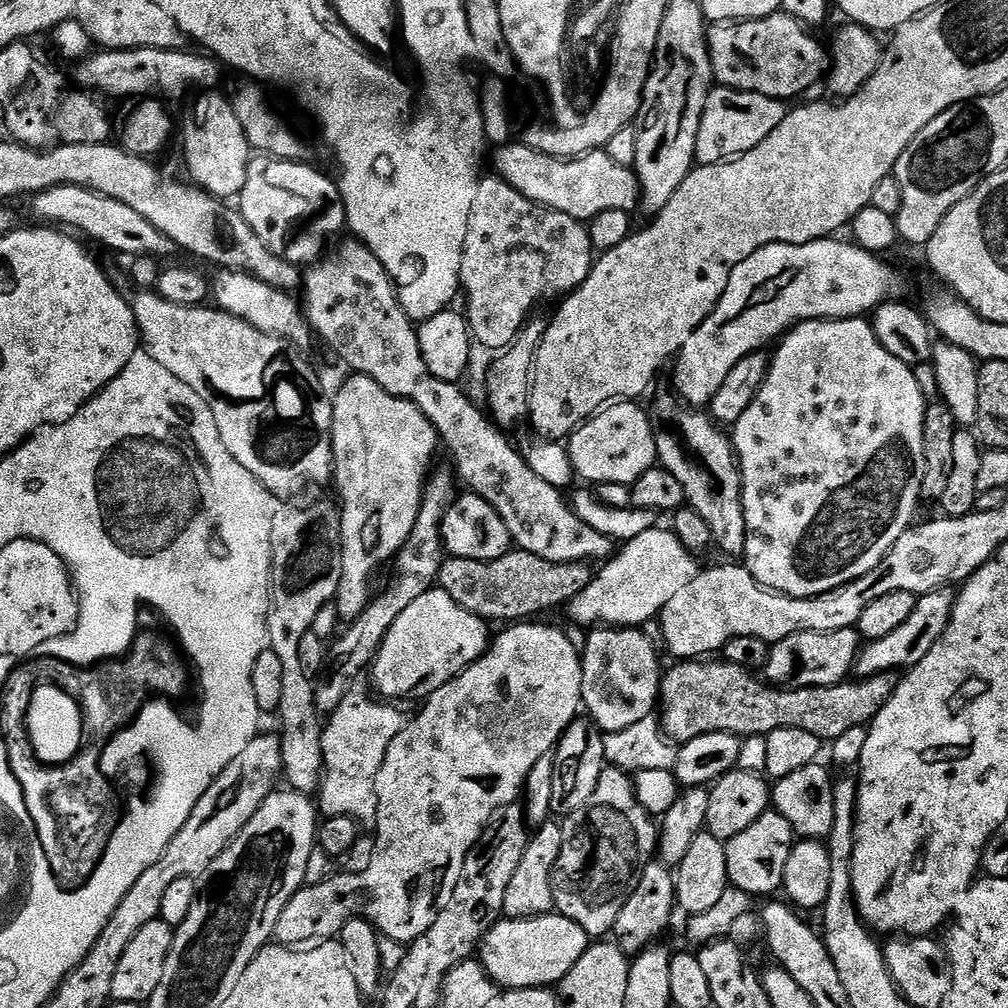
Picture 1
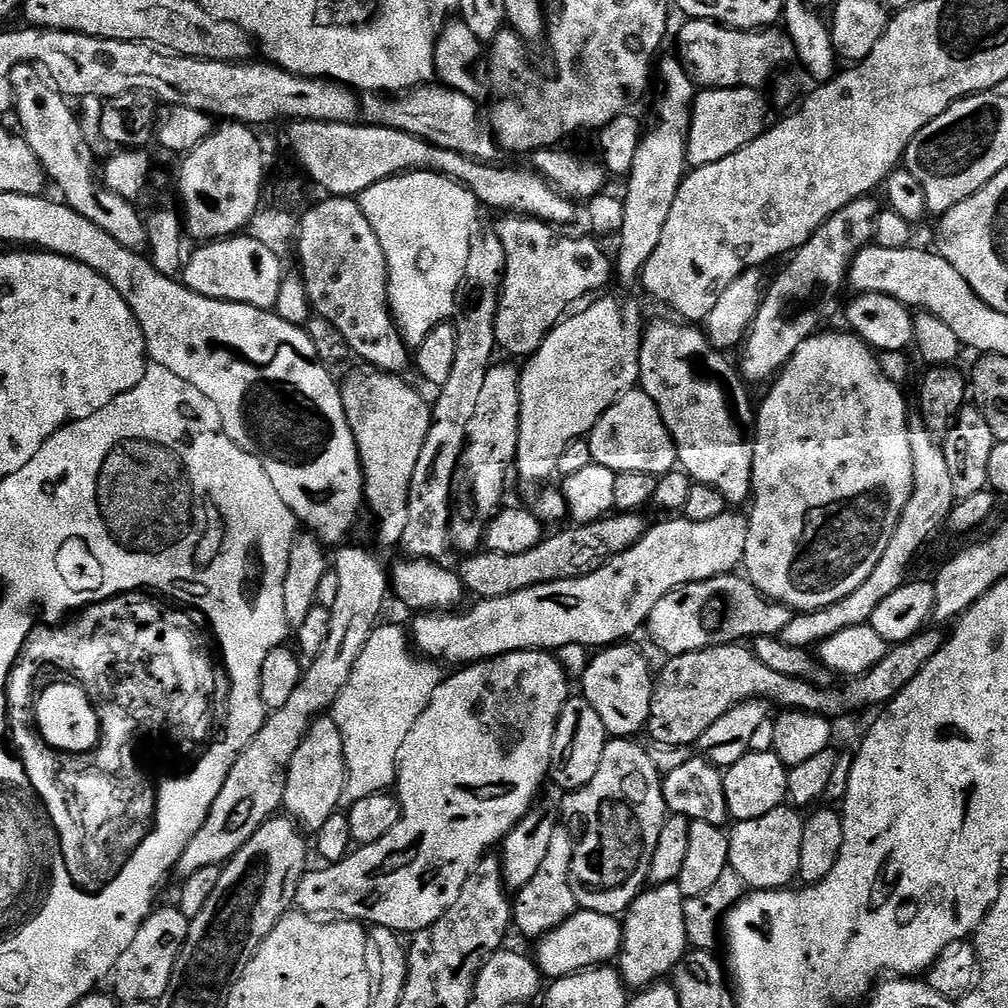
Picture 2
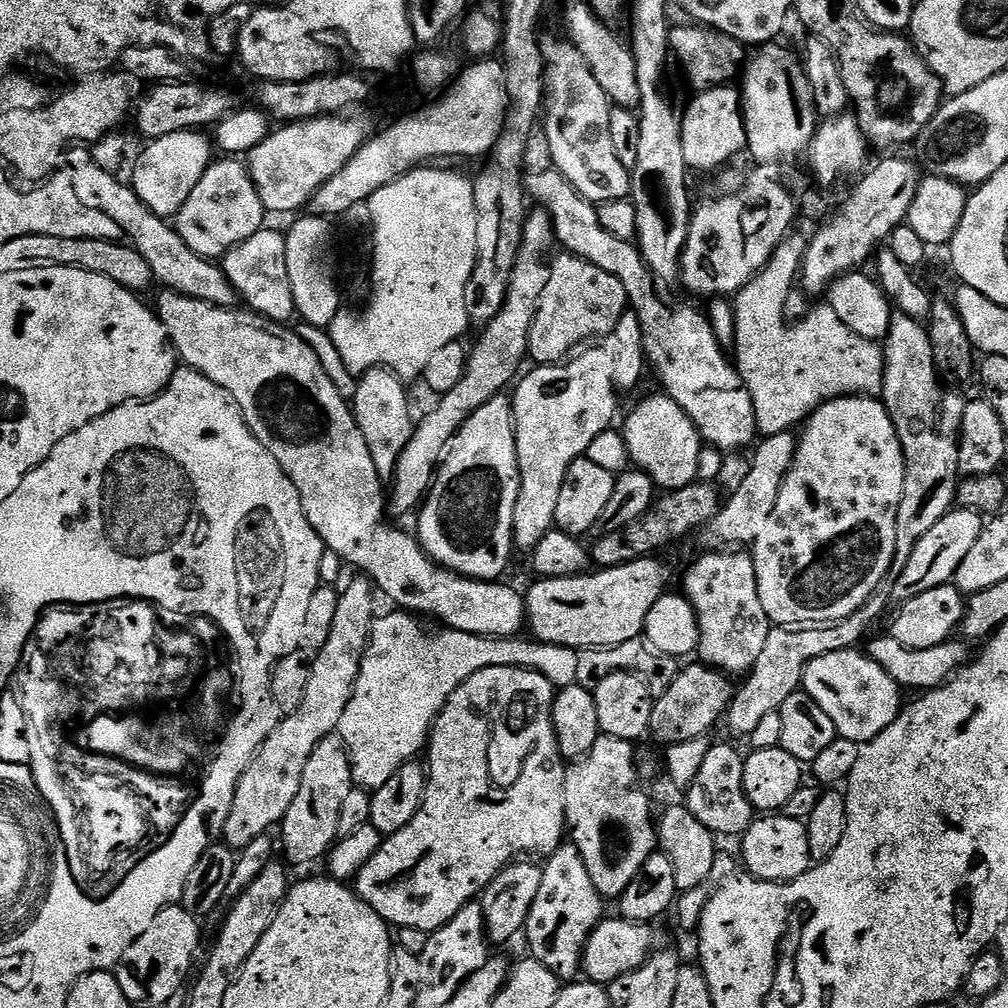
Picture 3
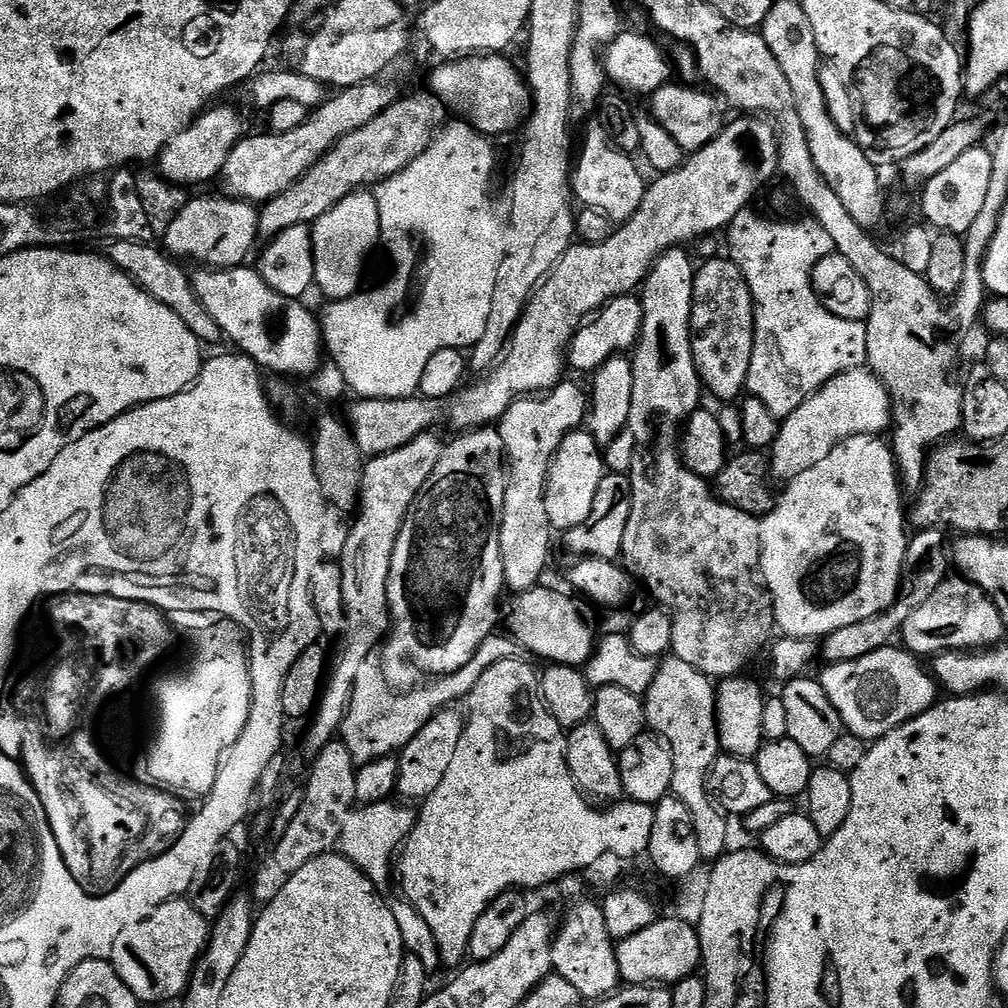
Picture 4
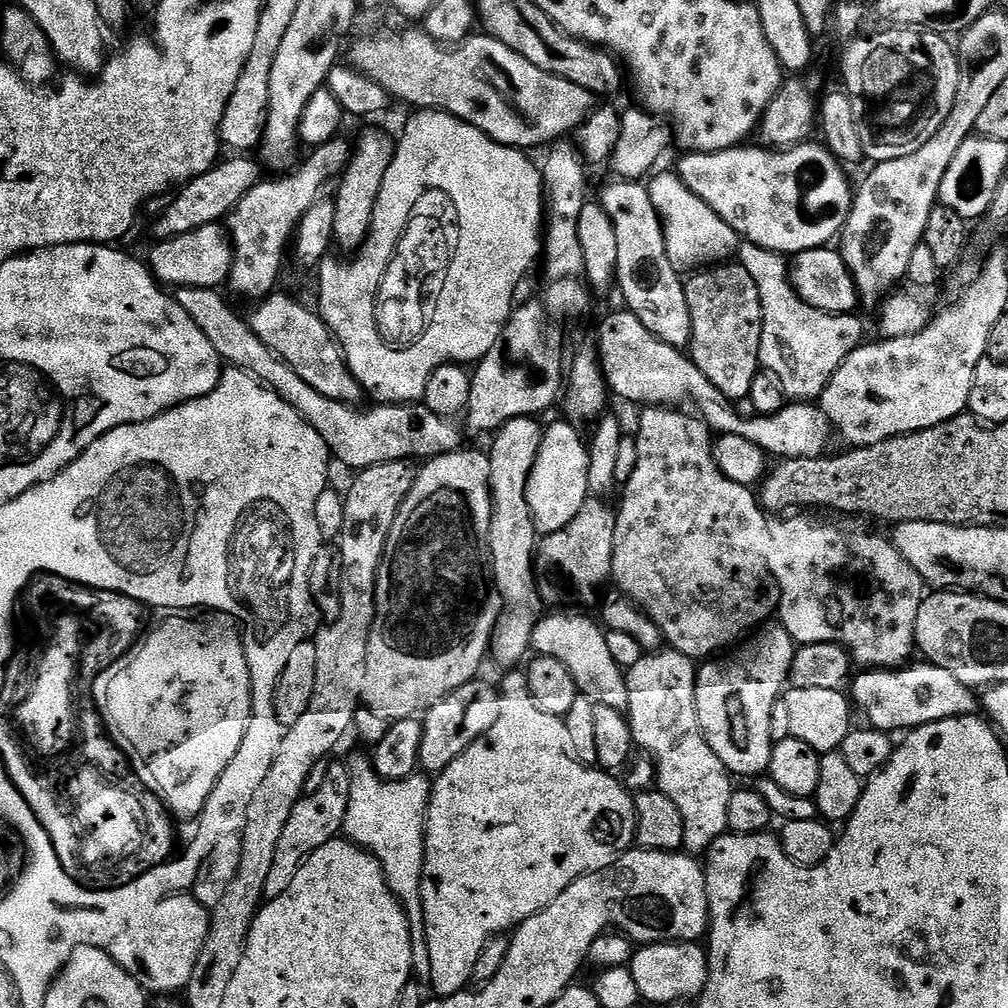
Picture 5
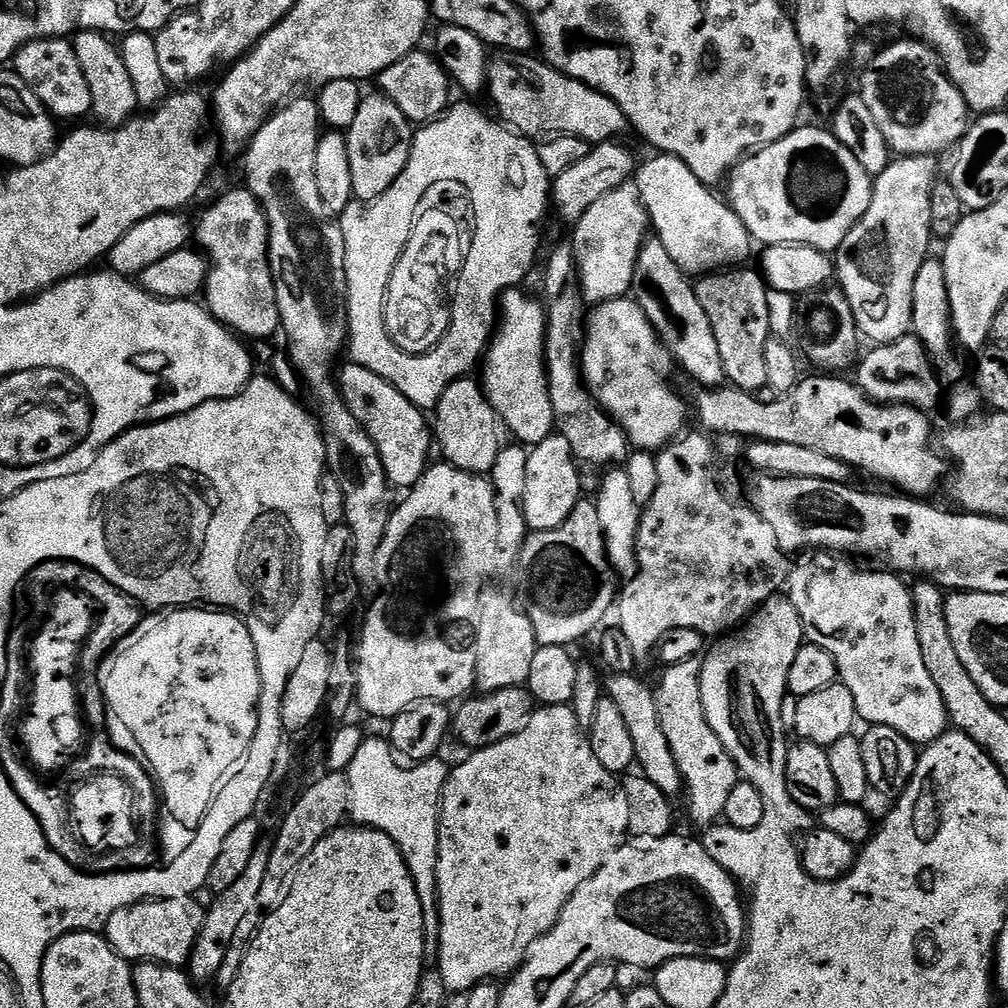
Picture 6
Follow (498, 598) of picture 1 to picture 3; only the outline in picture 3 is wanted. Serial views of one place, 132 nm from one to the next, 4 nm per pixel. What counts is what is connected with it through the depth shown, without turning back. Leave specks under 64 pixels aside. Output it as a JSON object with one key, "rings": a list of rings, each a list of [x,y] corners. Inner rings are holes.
{"rings":[[[693,482],[681,488],[665,491],[652,507],[647,508],[634,522],[613,532],[597,535],[597,540],[590,545],[591,563],[596,564],[597,569],[603,570],[629,564],[631,560],[642,560],[659,553],[656,551],[666,544],[690,535],[695,528],[703,529],[711,524],[722,507],[722,496],[711,483],[700,483]]]}

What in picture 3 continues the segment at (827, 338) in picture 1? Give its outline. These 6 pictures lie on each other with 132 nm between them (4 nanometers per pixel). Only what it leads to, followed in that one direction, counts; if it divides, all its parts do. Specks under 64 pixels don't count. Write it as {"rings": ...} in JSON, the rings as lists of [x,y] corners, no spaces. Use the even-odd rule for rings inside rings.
{"rings":[[[840,396],[837,400],[828,400],[820,405],[808,417],[799,433],[796,442],[796,453],[780,483],[777,501],[762,534],[758,534],[756,543],[751,545],[750,555],[756,567],[758,598],[762,602],[762,610],[766,610],[769,621],[776,626],[819,626],[831,624],[833,620],[841,620],[874,594],[878,585],[885,583],[888,568],[893,567],[892,559],[896,553],[896,519],[898,518],[898,502],[902,502],[902,486],[904,485],[904,455],[898,442],[898,434],[894,430],[894,422],[879,399],[871,396]]]}

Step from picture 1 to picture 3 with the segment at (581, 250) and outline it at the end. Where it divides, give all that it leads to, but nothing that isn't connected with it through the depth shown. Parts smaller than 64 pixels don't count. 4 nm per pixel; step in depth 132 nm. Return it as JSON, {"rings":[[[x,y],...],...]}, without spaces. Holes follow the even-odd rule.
{"rings":[[[559,255],[551,257],[546,290],[542,290],[542,296],[536,306],[536,313],[528,334],[527,359],[536,360],[532,362],[540,366],[561,363],[573,351],[571,348],[575,344],[580,344],[583,340],[590,339],[591,336],[607,337],[615,328],[618,318],[622,318],[622,314],[630,308],[626,286],[622,286],[622,282],[618,282],[614,274],[606,274],[606,270],[598,270],[598,266],[577,256]]]}

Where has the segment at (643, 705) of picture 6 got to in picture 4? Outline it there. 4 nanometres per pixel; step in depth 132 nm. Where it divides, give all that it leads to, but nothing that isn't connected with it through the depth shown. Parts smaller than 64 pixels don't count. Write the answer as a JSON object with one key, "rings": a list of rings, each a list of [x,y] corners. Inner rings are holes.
{"rings":[[[537,586],[529,592],[521,592],[513,599],[516,601],[513,602],[512,613],[508,616],[507,635],[523,651],[525,648],[526,651],[541,656],[548,660],[544,662],[549,665],[564,664],[573,670],[583,669],[593,654],[592,628],[580,617],[580,612],[570,597],[544,587]]]}

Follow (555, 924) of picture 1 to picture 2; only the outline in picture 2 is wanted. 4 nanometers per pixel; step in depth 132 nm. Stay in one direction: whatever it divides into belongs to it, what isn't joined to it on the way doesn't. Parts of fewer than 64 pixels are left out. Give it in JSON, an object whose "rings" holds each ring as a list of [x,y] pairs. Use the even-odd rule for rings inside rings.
{"rings":[[[578,910],[558,927],[549,932],[547,936],[539,937],[540,944],[534,951],[536,967],[548,978],[559,978],[561,976],[573,976],[576,972],[586,972],[590,968],[598,968],[615,961],[620,954],[620,943],[624,937],[622,924],[615,916],[598,914],[597,912],[585,912]]]}

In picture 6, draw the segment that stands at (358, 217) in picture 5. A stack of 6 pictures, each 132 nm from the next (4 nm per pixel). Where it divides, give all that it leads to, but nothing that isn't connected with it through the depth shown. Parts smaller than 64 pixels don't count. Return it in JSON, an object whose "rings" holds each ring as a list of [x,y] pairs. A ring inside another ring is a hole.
{"rings":[[[375,94],[365,95],[358,106],[358,115],[346,130],[348,138],[348,161],[350,162],[350,178],[352,194],[357,201],[371,202],[377,200],[402,174],[412,149],[413,125],[394,106],[388,96]]]}

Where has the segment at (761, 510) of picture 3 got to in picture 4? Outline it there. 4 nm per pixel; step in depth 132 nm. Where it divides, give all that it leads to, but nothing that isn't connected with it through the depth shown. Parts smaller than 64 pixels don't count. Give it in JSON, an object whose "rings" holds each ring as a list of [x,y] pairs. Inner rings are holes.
{"rings":[[[867,367],[856,368],[854,371],[843,372],[834,377],[830,382],[826,382],[813,394],[794,414],[783,417],[779,425],[779,432],[776,440],[770,447],[770,476],[773,481],[781,480],[787,482],[793,480],[798,474],[810,470],[810,466],[818,466],[830,450],[834,450],[843,440],[854,440],[858,436],[875,436],[889,431],[892,423],[892,402],[888,399],[888,392],[884,384],[877,376],[872,375]]]}

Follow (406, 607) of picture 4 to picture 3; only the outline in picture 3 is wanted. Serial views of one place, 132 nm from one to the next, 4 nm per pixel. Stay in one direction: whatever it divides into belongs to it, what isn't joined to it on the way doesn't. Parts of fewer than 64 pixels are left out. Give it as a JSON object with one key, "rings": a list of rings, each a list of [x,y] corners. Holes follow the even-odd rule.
{"rings":[[[501,394],[490,398],[490,402],[486,402],[486,406],[478,406],[478,410],[474,410],[474,414],[470,414],[470,418],[466,418],[464,425],[457,430],[456,437],[452,440],[442,463],[436,469],[432,487],[429,488],[427,496],[424,497],[418,509],[418,515],[415,517],[417,520],[414,535],[420,541],[420,546],[423,548],[424,553],[435,564],[441,564],[442,567],[449,568],[449,570],[458,573],[460,576],[466,576],[469,580],[499,581],[503,577],[500,575],[508,568],[508,559],[511,558],[512,552],[514,553],[512,522],[514,520],[514,506],[518,502],[519,489],[520,471],[518,470],[518,460],[516,458],[516,429],[512,427],[512,401],[507,395]]]}

